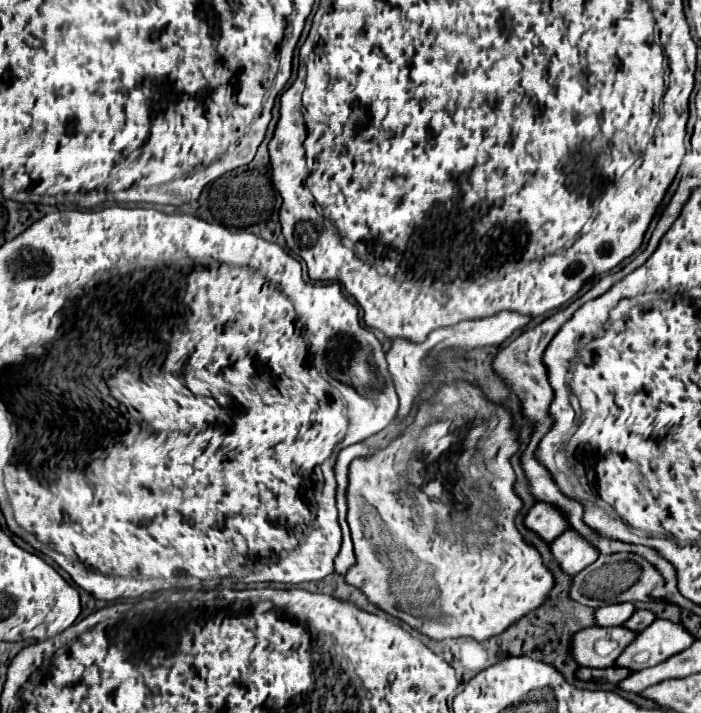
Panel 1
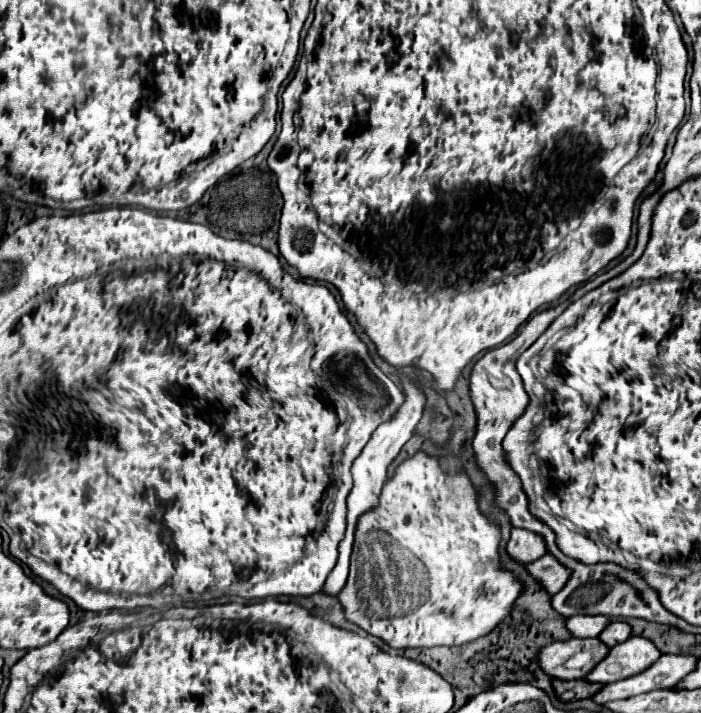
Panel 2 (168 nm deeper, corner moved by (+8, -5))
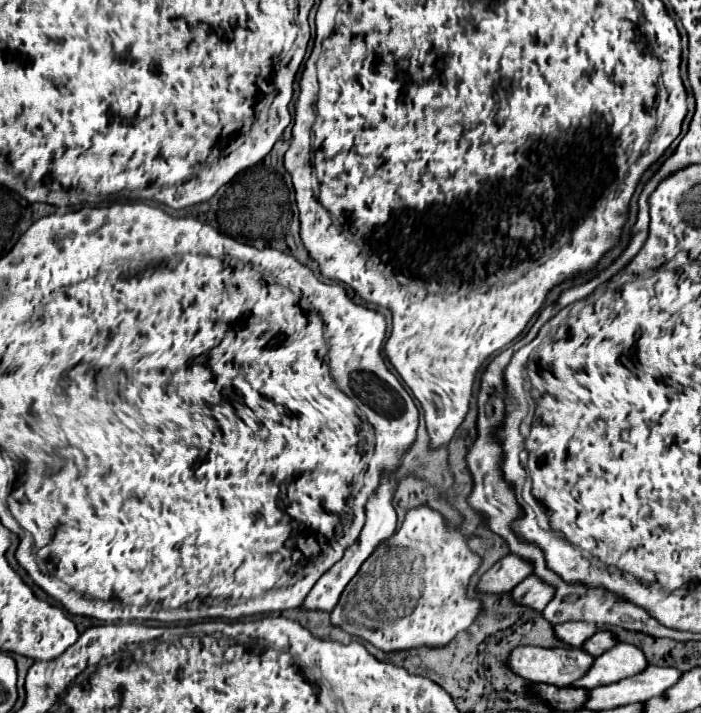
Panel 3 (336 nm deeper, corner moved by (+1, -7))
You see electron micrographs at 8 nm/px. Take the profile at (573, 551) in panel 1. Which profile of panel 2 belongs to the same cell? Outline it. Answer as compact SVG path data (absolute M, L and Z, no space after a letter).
M544 555L540 557L538 561L534 561L532 565L526 567L526 571L536 579L540 581L540 585L544 585L544 589L548 591L548 595L556 595L568 581L570 577L570 571L560 565L552 555Z

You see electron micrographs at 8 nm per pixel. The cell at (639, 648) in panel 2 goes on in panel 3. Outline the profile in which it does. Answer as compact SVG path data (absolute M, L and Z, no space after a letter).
M617 643L611 651L597 657L591 671L587 671L587 675L583 675L579 683L573 683L573 687L595 689L601 685L611 685L625 677L641 673L647 665L647 657L639 647L631 643Z

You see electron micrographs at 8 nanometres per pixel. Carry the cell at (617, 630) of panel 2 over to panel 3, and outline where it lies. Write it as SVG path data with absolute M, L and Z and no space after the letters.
M597 631L591 639L587 639L587 643L583 645L583 649L591 655L603 655L605 651L609 651L611 647L617 645L617 637L611 631Z

